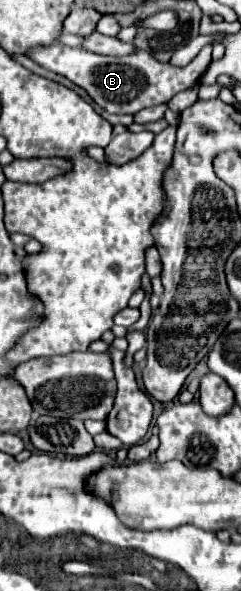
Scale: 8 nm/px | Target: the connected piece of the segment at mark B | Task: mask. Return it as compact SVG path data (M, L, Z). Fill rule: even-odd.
M62 43L42 45L42 47L38 45L38 49L30 49L30 53L26 53L26 57L32 59L34 63L42 65L44 69L54 71L54 73L70 79L74 85L82 87L108 113L134 115L144 107L168 103L178 91L184 91L184 89L190 89L192 85L196 85L200 75L206 71L206 67L212 61L210 51L212 51L210 45L204 47L186 67L172 67L170 63L160 63L146 51L136 51L126 57L106 57L106 55L96 55L96 53L84 51L80 47L68 47Z

